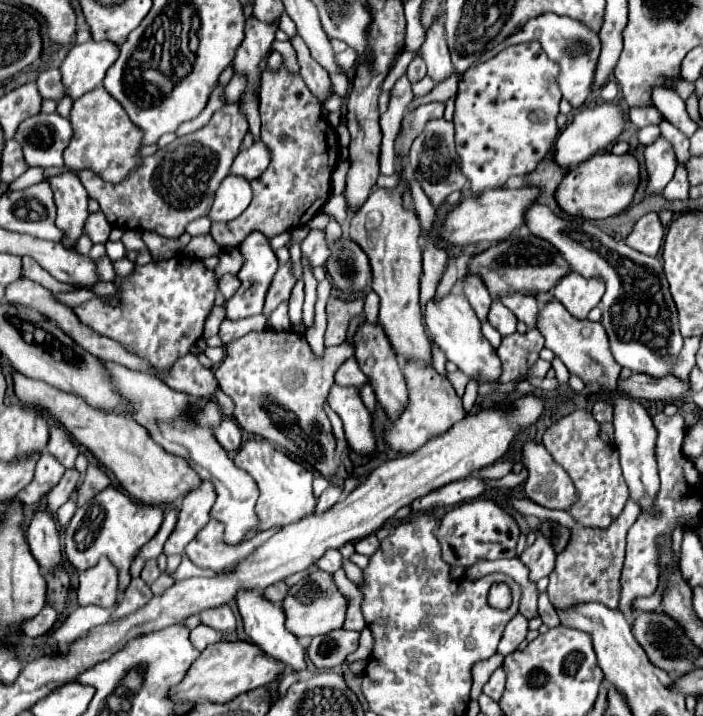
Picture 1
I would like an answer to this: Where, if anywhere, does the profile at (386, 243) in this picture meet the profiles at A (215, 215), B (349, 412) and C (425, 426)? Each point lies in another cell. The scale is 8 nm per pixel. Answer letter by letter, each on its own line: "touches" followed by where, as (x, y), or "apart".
A: apart
B: apart
C: touches (418, 361)

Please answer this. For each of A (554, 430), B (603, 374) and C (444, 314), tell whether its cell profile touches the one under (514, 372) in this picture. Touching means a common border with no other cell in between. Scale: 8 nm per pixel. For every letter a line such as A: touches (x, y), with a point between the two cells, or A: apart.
A: apart
B: touches (542, 336)
C: touches (500, 364)

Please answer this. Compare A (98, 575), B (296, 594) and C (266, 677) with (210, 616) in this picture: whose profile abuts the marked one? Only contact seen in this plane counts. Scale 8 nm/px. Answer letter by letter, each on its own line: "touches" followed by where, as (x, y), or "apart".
A: apart
B: apart
C: touches (230, 640)

